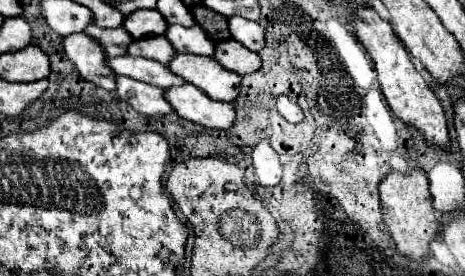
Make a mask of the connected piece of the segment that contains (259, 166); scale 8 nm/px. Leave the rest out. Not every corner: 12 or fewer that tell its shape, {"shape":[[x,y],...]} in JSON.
{"shape":[[267,140],[253,148],[253,168],[261,186],[277,186],[281,164]]}

